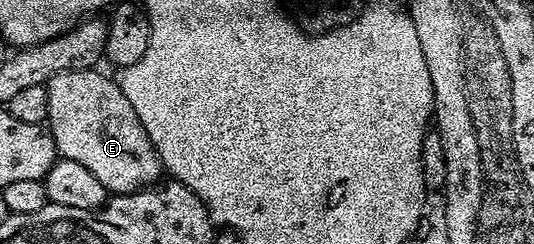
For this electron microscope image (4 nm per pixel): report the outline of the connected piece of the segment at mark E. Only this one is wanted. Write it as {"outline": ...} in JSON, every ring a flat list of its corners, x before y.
{"outline":[[100,70,63,72,53,76,46,87,46,127,63,159,86,166,112,194,139,192,161,179,160,155,154,150,138,114,134,114,134,106,130,106,113,77,111,80,103,76]]}

